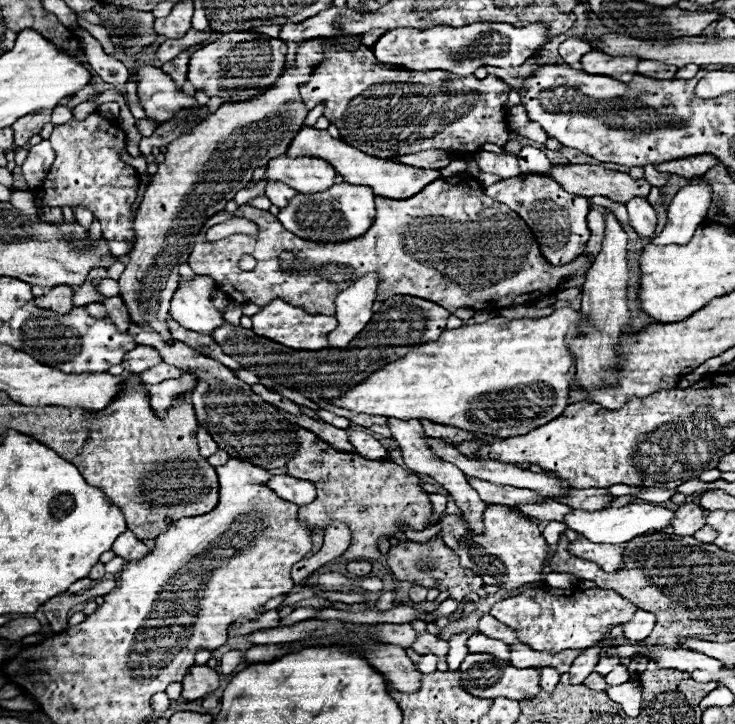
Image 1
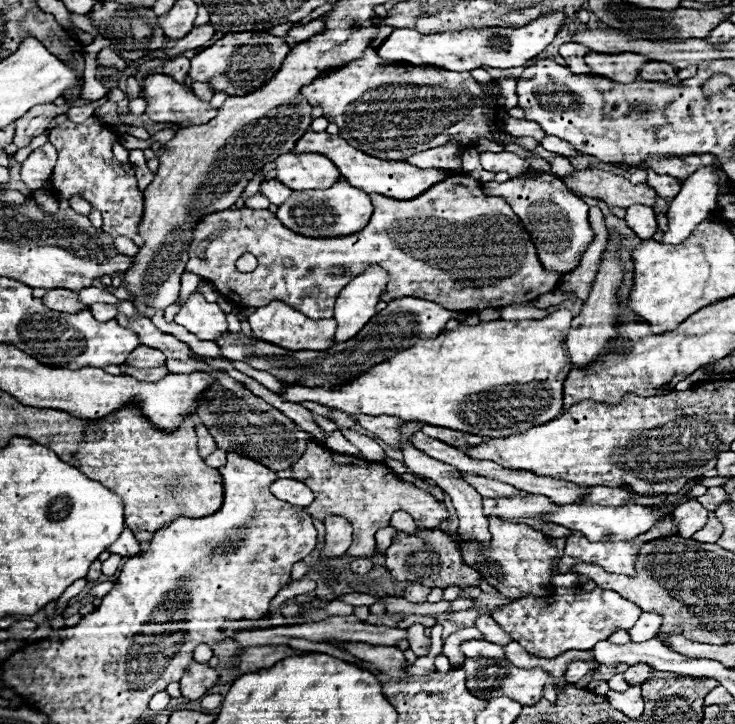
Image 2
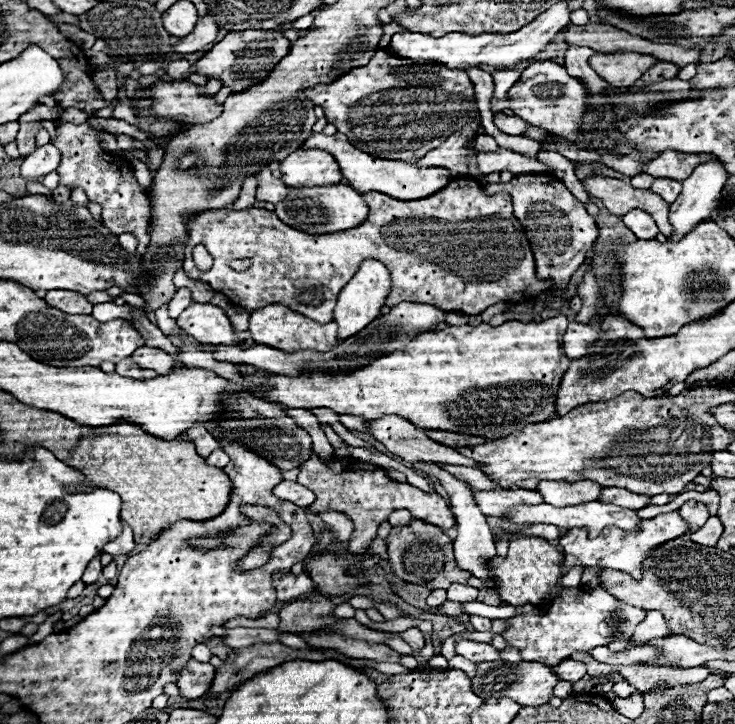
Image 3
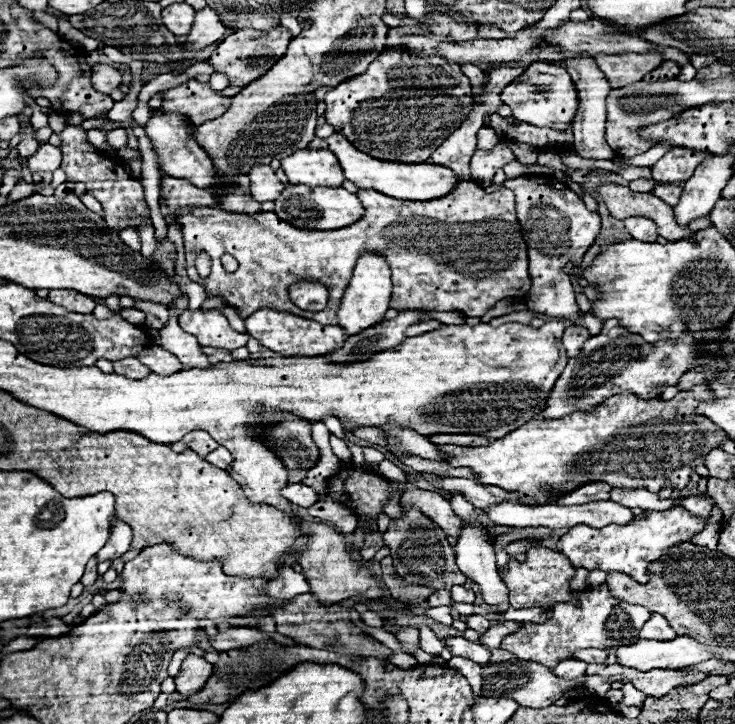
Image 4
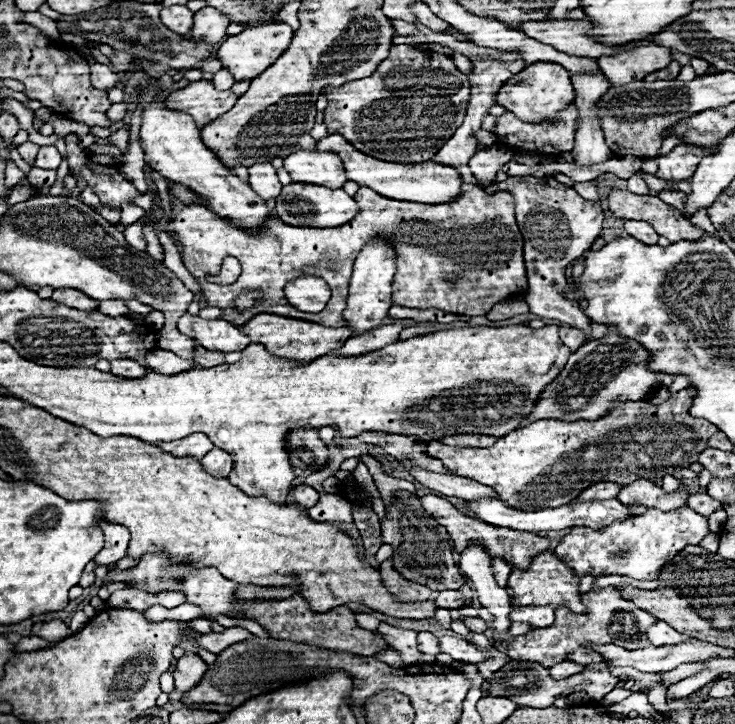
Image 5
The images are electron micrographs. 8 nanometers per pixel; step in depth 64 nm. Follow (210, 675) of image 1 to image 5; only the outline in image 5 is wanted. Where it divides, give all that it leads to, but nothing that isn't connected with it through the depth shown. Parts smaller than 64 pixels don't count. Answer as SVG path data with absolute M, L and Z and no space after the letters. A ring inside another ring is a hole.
M192 652L184 654L176 662L176 672L174 672L176 690L186 694L188 690L192 690L202 680L206 670L208 670L208 664L198 654L192 654Z

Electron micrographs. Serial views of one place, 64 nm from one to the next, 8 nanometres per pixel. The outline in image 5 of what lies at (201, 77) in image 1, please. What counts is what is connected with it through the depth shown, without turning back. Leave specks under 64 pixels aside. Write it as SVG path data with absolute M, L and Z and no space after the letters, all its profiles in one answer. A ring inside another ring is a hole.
M272 22L272 24L260 26L260 28L244 28L240 34L228 36L220 44L220 48L216 52L216 60L222 62L222 68L226 68L228 72L232 72L232 76L234 76L236 82L254 80L268 66L272 66L272 62L276 62L276 58L288 48L292 36L294 36L294 32L290 30L290 26L286 26L282 22Z

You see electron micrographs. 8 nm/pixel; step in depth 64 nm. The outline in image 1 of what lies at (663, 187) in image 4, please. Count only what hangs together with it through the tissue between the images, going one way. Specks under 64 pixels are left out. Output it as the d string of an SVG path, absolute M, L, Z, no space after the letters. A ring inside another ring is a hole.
M648 164L648 166L644 166L644 178L652 184L652 186L664 186L666 184L666 180L668 180L668 174L664 174L664 172L658 172L656 168L654 168L654 164Z

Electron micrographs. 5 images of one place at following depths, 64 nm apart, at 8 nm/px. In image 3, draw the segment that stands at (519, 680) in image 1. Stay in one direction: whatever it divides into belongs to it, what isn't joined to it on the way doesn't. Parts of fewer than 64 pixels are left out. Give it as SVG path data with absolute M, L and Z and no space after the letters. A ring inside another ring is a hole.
M494 660L494 662L476 664L476 676L472 678L472 690L480 698L490 698L492 694L508 694L508 698L512 698L514 702L520 702L520 706L540 706L550 700L556 682L558 678L550 672L550 668L540 662L514 664L506 660Z

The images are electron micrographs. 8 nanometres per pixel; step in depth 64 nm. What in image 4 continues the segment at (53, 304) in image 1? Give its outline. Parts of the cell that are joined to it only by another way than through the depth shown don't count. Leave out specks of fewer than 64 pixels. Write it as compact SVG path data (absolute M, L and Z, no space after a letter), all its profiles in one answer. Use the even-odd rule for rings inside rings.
M50 290L48 300L56 306L62 306L70 312L80 312L80 314L92 314L96 302L80 292L74 290Z

